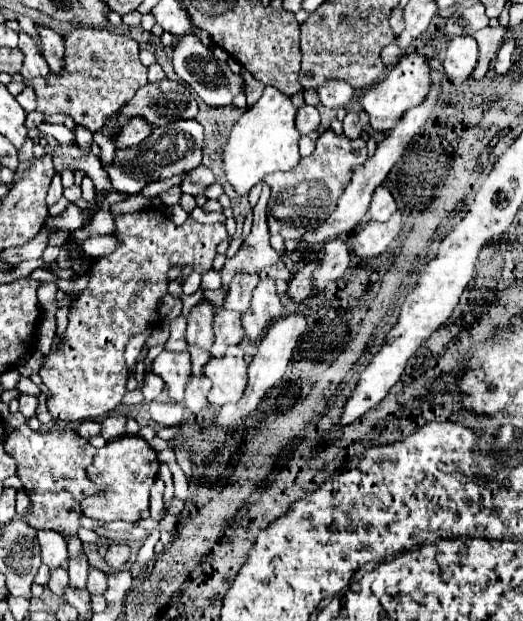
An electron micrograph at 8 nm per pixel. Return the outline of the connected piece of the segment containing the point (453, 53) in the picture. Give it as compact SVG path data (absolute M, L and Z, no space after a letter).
M454 37L442 61L444 73L452 83L466 83L478 63L478 45L474 37Z

